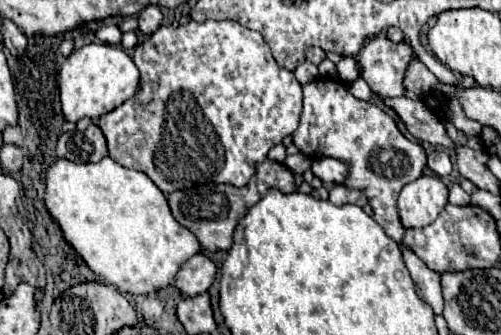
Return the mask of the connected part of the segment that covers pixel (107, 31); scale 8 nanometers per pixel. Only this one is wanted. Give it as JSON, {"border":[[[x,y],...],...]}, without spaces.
{"border":[[[102,24],[96,30],[96,38],[102,40],[102,42],[106,42],[106,44],[118,46],[120,44],[120,38],[122,38],[122,32],[118,30],[116,24]]]}

